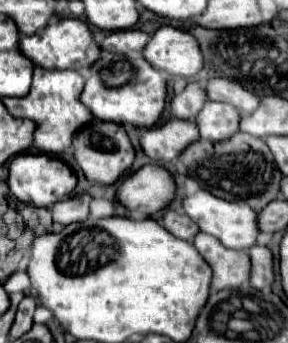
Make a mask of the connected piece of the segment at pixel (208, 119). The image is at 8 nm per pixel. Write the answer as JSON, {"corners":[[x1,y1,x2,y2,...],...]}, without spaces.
{"corners":[[209,100,195,122,199,126,199,134,203,140,223,142,235,132,239,132,239,118,241,112,235,106]]}

